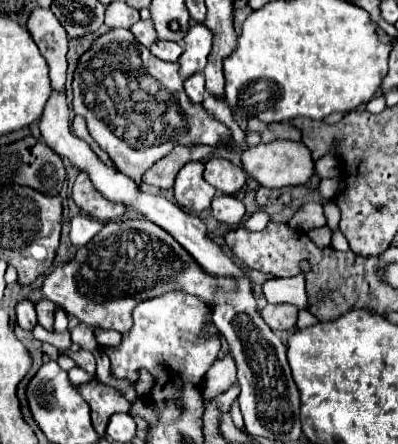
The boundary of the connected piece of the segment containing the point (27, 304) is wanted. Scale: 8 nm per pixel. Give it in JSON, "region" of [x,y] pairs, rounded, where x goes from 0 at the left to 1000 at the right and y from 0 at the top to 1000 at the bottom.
{"region":[[[50,676],[40,685],[40,725],[55,743],[80,743],[90,734],[90,698],[85,698],[85,680],[75,676]]]}

